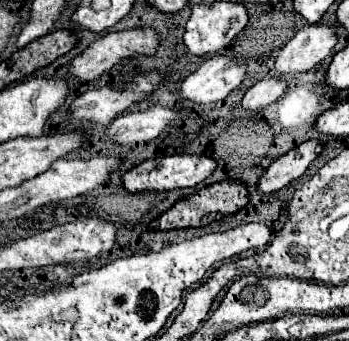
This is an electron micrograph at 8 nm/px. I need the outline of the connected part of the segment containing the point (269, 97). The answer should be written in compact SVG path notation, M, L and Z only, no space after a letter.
M263 78L259 82L255 82L243 98L243 108L259 112L263 110L267 104L279 100L283 96L283 92L287 90L287 80L283 78Z

